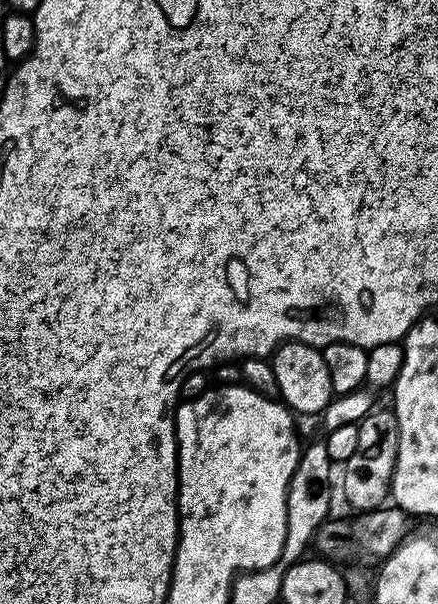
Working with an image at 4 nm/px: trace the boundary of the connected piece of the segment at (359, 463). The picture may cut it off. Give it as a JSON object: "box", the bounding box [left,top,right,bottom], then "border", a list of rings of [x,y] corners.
{"box":[342,408,400,511],"border":[[[375,408],[357,423],[360,443],[356,443],[356,452],[352,459],[344,462],[346,469],[342,473],[342,493],[354,511],[381,509],[387,504],[390,484],[396,467],[396,457],[400,451],[400,427],[396,423],[393,408]]]}

